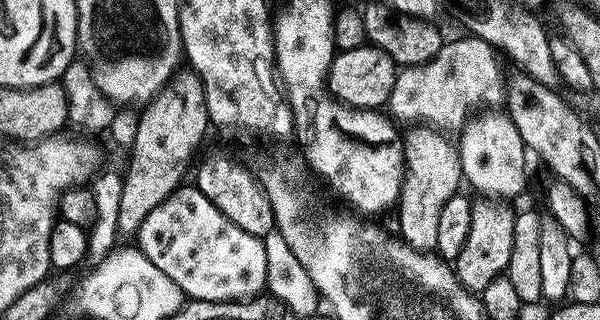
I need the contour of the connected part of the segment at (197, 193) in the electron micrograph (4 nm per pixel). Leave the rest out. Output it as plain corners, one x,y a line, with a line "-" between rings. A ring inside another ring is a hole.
196,185
178,186
159,208
151,208
151,216
137,229
135,241
147,260
155,264
158,275
166,274
166,279
178,286
182,295
198,302
243,302
258,297
266,289
264,241
258,235
243,232
239,224
231,224

